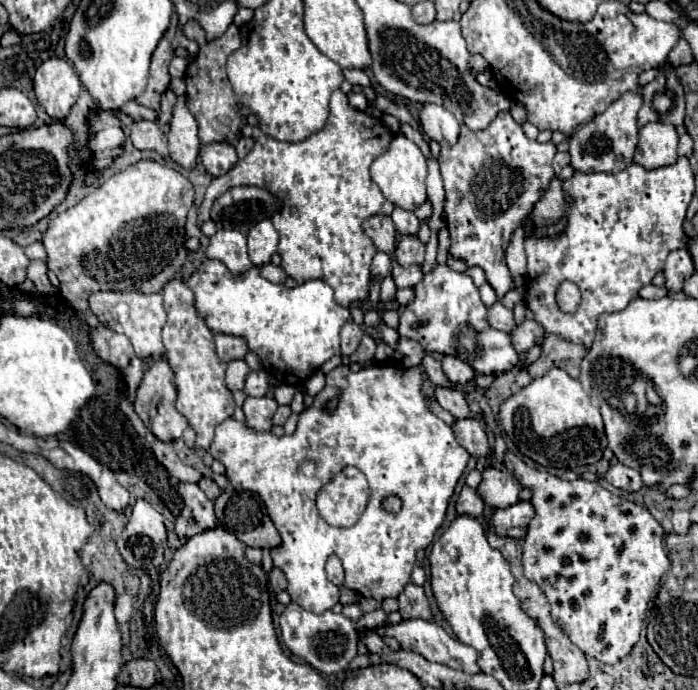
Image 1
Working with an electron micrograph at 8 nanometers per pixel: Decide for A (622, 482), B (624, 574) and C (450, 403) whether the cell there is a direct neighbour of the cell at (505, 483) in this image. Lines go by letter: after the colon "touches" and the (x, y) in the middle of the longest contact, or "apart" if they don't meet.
A: apart
B: touches (514, 478)
C: apart

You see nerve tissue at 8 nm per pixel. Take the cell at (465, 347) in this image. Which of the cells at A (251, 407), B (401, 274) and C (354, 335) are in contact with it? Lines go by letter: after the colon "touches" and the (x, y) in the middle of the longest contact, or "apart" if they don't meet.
A: apart
B: touches (419, 280)
C: apart

